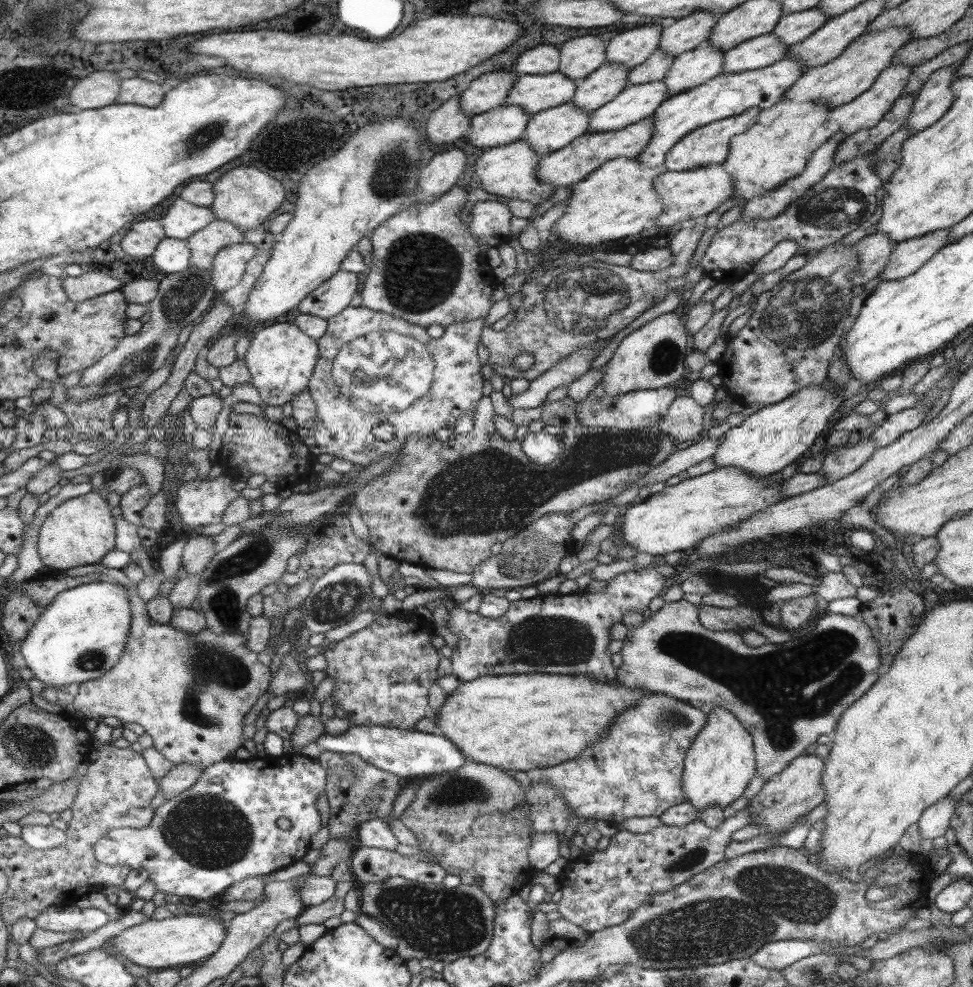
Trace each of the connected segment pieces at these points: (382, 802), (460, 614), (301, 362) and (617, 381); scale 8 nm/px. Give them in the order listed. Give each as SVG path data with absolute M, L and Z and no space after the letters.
M322 751L317 760L328 771L326 796L330 804L330 837L340 837L354 830L361 823L387 818L404 785L404 779L391 772L367 764L356 754L339 754Z
M650 565L617 574L608 581L604 592L590 594L581 593L550 593L538 594L531 599L519 599L510 603L506 614L492 620L478 612L469 612L460 605L450 604L448 613L448 627L450 632L458 636L458 645L452 649L452 674L439 678L437 684L440 689L450 695L458 686L484 676L502 676L516 674L594 674L594 678L602 678L602 682L616 678L616 668L612 666L608 652L608 628L614 622L620 622L624 613L636 611L642 613L649 608L650 601L661 594L661 577Z
M272 322L253 338L243 358L250 370L251 384L258 389L264 404L284 406L294 395L304 391L317 366L316 358L319 357L317 340L299 330L296 323Z
M677 311L661 314L626 336L617 352L604 366L602 386L608 398L636 390L656 390L672 384L684 374L684 358L688 354L688 332Z

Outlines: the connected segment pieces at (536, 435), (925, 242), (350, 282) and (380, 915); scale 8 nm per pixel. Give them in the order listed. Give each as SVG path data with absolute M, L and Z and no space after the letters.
M545 430L539 432L528 431L521 442L521 449L536 464L547 465L555 462L562 450L563 440L557 434Z
M938 230L925 236L896 243L886 267L879 276L883 281L900 280L917 272L934 254L950 243L949 230Z
M340 270L333 278L308 294L297 307L302 314L312 314L328 320L349 308L348 304L356 292L356 273Z
M402 877L384 882L368 882L359 888L360 910L384 926L399 940L397 954L406 961L426 958L451 964L464 956L483 954L493 940L494 902L476 884L460 884L448 889L440 884L424 884Z

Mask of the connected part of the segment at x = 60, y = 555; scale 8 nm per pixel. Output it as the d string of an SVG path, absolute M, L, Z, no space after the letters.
M94 491L68 500L54 510L39 531L38 547L45 571L57 573L76 566L102 563L105 556L116 549L118 542L118 523L112 508L105 496Z

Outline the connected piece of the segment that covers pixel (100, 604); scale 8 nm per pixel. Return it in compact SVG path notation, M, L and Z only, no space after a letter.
M94 582L66 590L56 601L42 612L40 621L34 625L30 636L23 641L21 652L25 656L29 674L42 683L56 687L78 685L92 680L99 680L109 674L122 661L130 633L134 625L134 607L132 607L132 594L121 584L107 582Z

